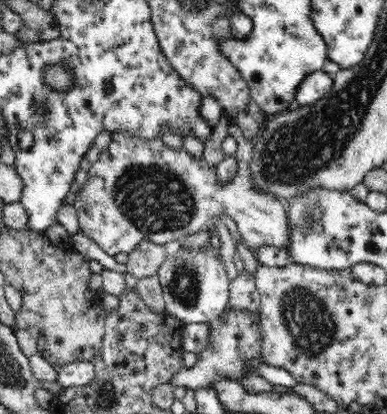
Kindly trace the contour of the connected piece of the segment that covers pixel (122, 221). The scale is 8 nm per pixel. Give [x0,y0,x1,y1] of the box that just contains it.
[73,123,293,257]

